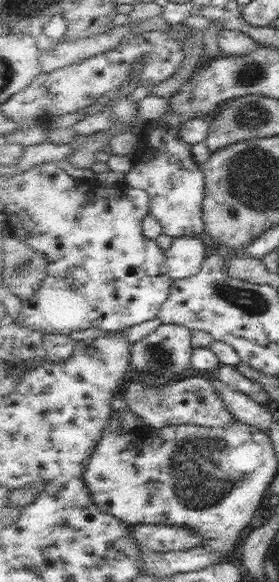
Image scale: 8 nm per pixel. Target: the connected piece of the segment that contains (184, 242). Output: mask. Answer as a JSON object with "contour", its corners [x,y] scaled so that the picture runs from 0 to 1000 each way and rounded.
{"contour":[[[720,404],[627,409],[602,430],[602,460],[616,478],[677,479],[706,473],[746,443],[746,423]]]}

